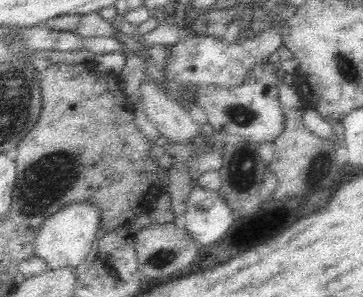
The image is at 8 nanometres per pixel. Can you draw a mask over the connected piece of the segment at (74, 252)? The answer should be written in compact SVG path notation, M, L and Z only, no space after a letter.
M72 203L51 214L34 240L34 255L44 261L47 270L76 268L91 252L94 234L99 230L100 211L92 203Z

